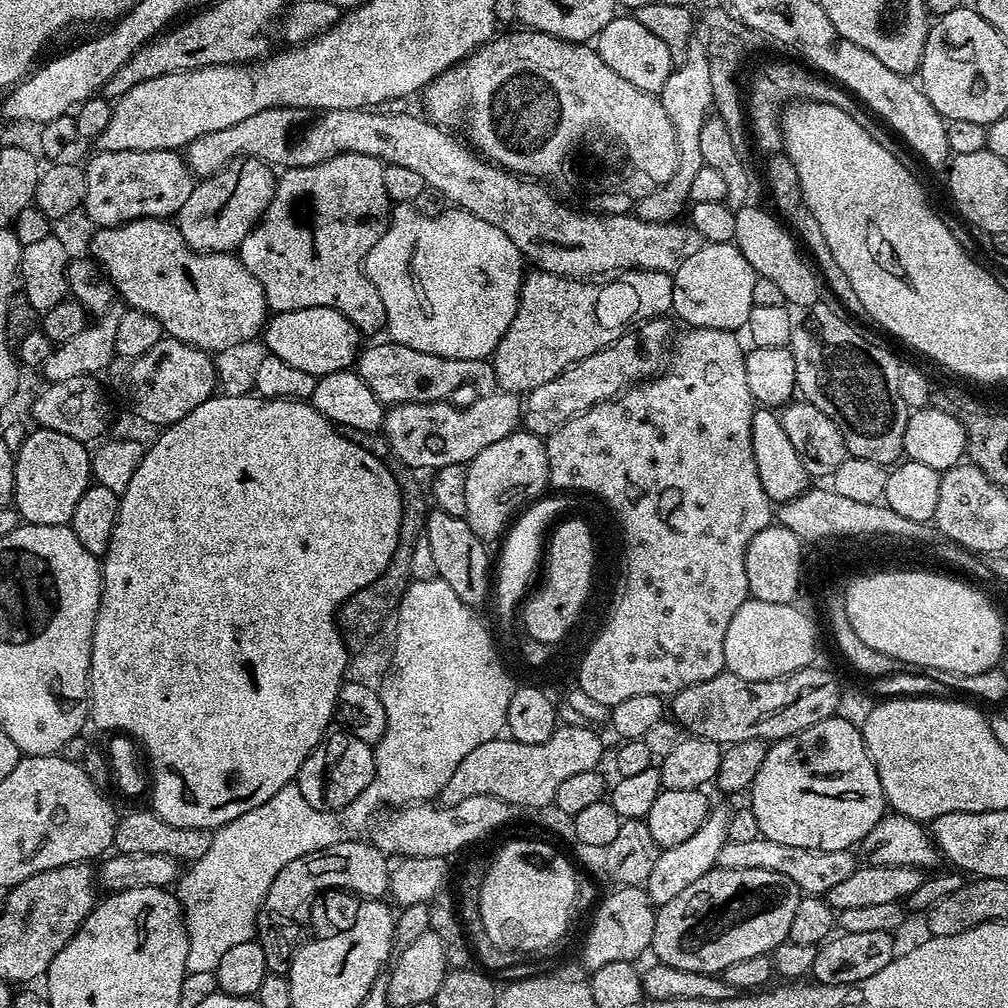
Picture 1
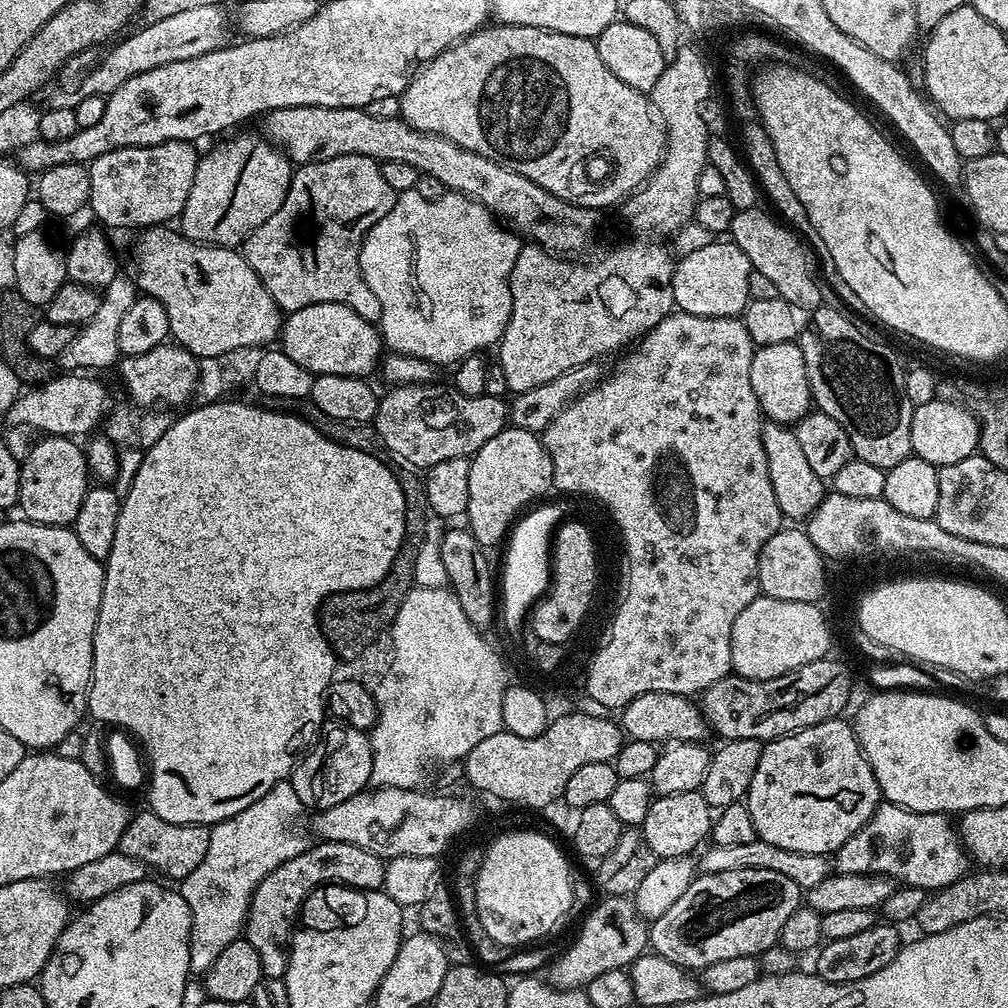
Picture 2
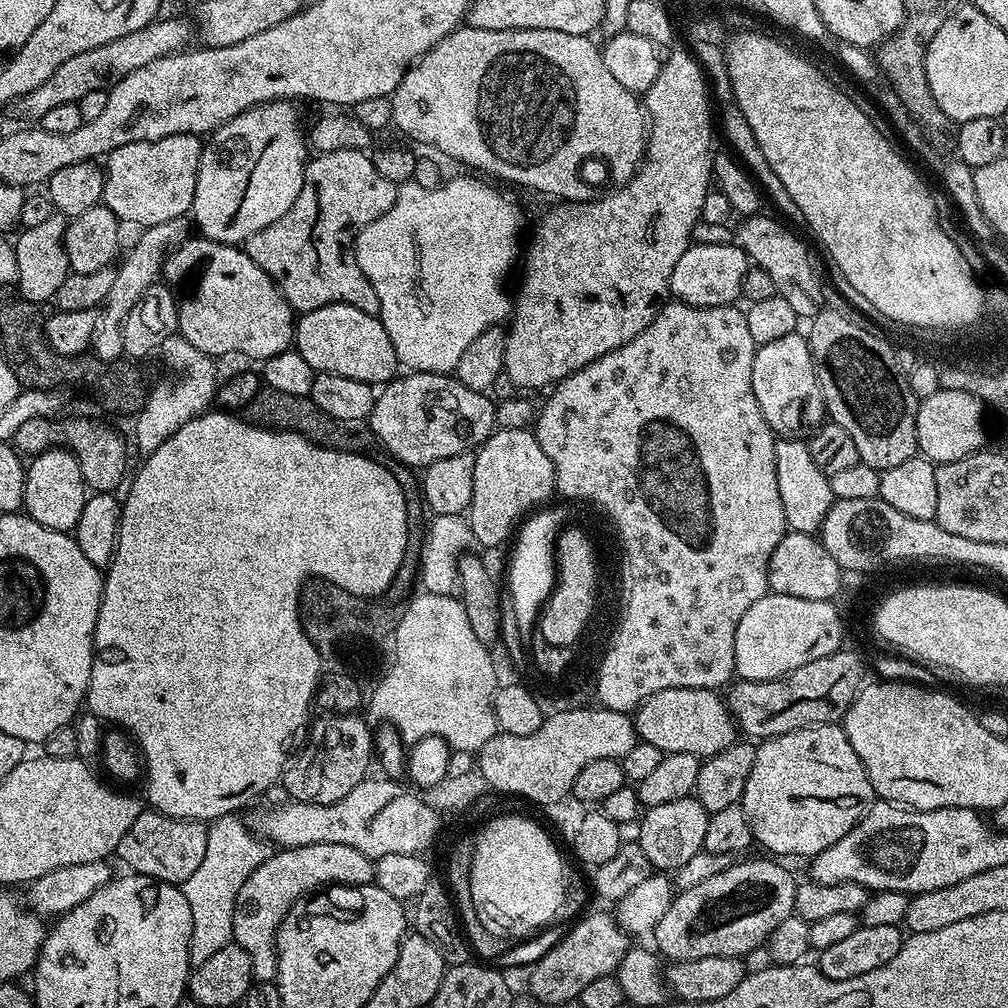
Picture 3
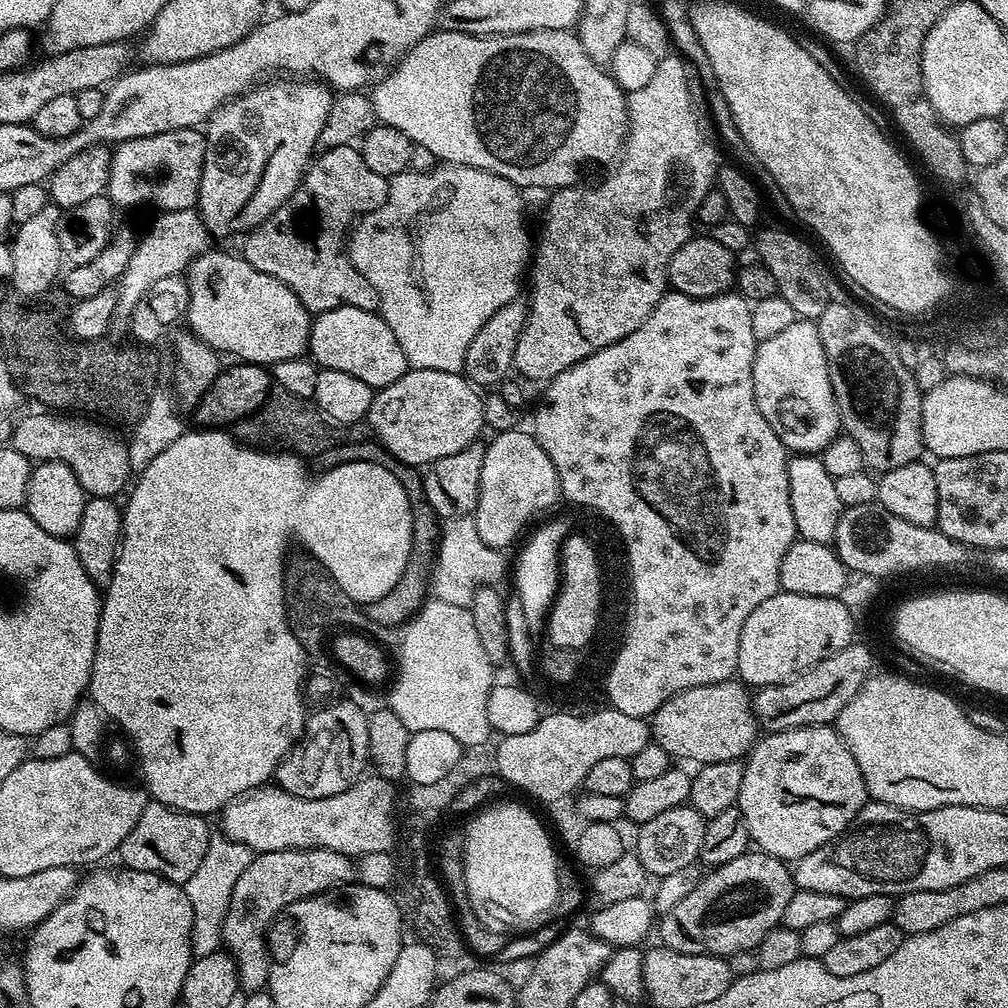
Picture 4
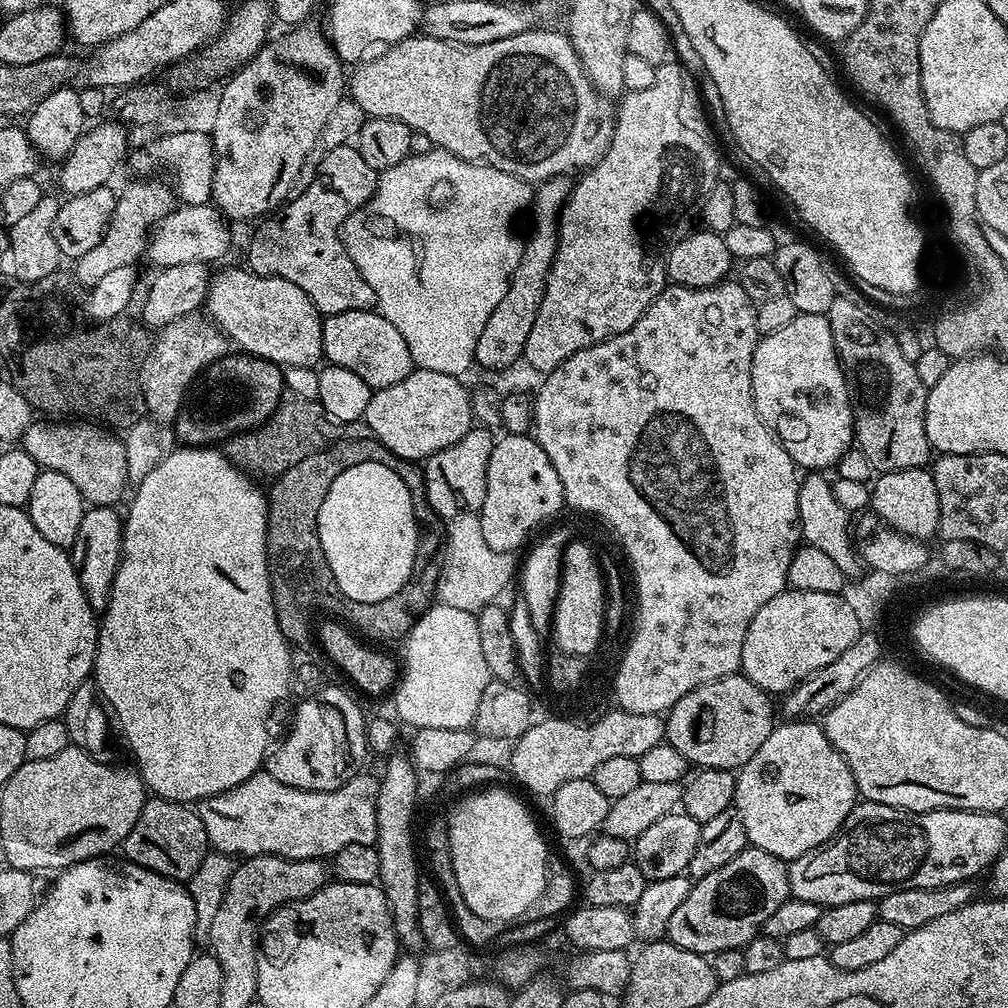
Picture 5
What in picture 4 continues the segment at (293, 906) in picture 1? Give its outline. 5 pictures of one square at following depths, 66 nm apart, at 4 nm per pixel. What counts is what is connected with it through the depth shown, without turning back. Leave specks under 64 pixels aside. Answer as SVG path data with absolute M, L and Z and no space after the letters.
M291 848L290 850L274 850L253 855L250 866L242 870L238 882L234 882L234 894L230 894L230 906L226 910L226 918L222 922L222 944L234 958L238 966L238 978L241 989L245 993L261 991L268 982L268 929L273 920L296 900L304 900L307 896L319 896L321 892L339 890L355 881L358 868L353 857L338 854L329 848Z

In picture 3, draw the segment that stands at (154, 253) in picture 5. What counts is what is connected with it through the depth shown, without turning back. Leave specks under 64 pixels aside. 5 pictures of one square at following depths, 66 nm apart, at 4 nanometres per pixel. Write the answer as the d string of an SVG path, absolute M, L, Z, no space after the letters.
M183 219L170 220L168 222L158 222L154 226L143 229L136 240L136 245L123 253L122 259L115 265L114 286L110 286L110 294L104 299L102 307L96 317L96 329L92 335L90 345L91 355L97 360L105 362L116 362L124 356L122 346L122 322L126 322L126 314L142 298L142 294L149 286L157 283L164 267L164 257L166 253L175 248L177 244L184 243L186 233L184 233Z

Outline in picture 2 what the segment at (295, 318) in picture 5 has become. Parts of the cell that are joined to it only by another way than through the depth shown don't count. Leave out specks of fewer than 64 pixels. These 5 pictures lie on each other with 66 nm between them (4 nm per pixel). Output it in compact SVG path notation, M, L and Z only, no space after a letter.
M148 226L136 240L136 276L134 283L143 295L162 302L168 319L171 339L188 349L197 358L219 358L230 350L259 348L271 345L279 337L282 309L270 298L270 290L254 274L248 261L235 247L221 248L187 240L183 231L171 232L168 226Z

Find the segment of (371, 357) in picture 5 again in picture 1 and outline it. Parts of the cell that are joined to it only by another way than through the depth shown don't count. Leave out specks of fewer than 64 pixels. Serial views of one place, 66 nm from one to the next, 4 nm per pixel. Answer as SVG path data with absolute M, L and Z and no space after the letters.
M306 306L306 310L286 310L269 315L262 333L262 343L269 353L282 358L289 366L304 370L317 378L326 374L334 374L343 368L351 369L356 363L357 355L362 347L362 333L338 310L330 306Z

